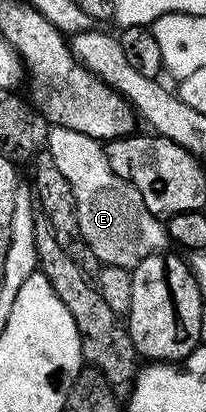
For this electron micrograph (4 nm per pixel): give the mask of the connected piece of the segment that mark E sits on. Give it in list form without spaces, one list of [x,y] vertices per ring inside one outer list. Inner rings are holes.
[[[51,125],[45,133],[46,152],[53,155],[61,175],[69,179],[77,203],[77,219],[83,242],[93,251],[103,265],[122,269],[134,269],[149,255],[166,250],[169,238],[164,222],[145,207],[141,191],[125,179],[121,179],[109,167],[103,145],[81,131],[69,127]]]

